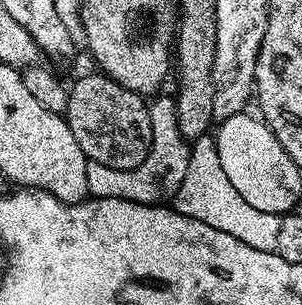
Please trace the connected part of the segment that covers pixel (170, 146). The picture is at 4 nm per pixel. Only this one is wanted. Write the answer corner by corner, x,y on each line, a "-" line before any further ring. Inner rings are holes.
170,103
154,105
151,122
151,149
141,166
133,170
113,170
113,166
101,166
101,162
88,160
85,170
88,197
104,200
117,198
138,204
159,204
163,188
174,190
179,187
181,178
189,166
191,144
179,134
179,123
175,109

